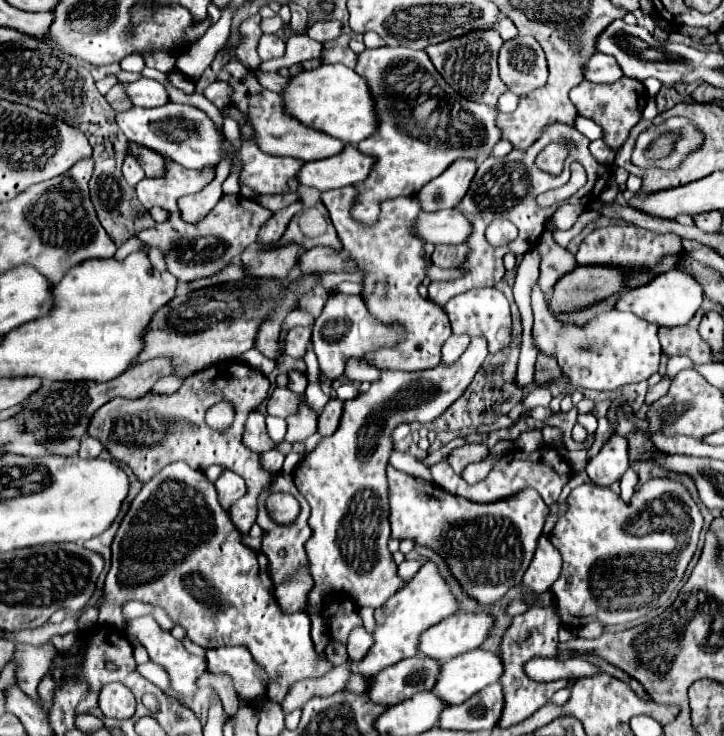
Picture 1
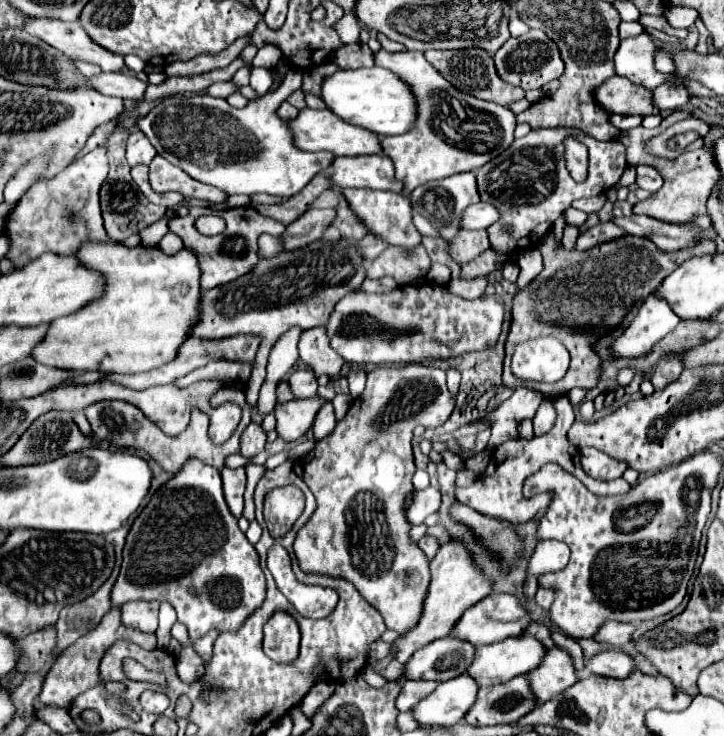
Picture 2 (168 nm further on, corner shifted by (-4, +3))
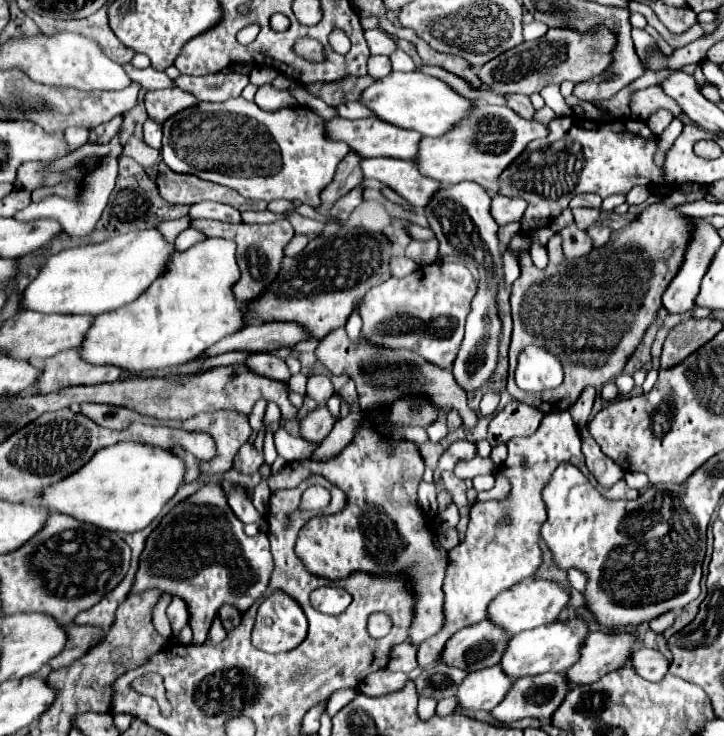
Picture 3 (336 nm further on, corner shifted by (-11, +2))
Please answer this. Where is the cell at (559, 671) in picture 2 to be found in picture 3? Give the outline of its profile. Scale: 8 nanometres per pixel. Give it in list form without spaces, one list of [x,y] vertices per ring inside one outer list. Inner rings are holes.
[[[592,633],[580,651],[580,661],[566,671],[570,683],[592,683],[602,675],[624,667],[640,641],[630,633]]]

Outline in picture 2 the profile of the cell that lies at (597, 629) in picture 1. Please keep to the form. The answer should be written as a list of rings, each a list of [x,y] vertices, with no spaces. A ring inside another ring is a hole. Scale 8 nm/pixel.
[[[605,622],[597,634],[593,636],[595,642],[607,642],[615,648],[619,648],[621,644],[627,644],[627,640],[631,640],[633,634],[633,626],[631,624],[619,624],[619,622]]]

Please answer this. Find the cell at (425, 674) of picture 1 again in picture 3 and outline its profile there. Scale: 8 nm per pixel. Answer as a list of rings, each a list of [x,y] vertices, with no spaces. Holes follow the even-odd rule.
[[[490,619],[458,631],[444,647],[442,661],[464,671],[478,671],[498,665],[508,649],[510,635]]]

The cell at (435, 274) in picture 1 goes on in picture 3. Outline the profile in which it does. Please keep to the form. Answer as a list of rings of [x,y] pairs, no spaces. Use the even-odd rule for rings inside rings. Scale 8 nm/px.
[[[684,185],[684,189],[672,189],[670,197],[650,205],[639,215],[634,223],[624,227],[620,233],[612,233],[610,241],[600,247],[592,249],[590,257],[580,257],[576,261],[568,261],[560,249],[560,237],[554,235],[548,243],[548,267],[536,269],[530,257],[520,257],[522,263],[522,275],[512,285],[512,319],[514,319],[514,331],[512,331],[512,343],[510,343],[510,371],[508,371],[508,393],[522,403],[534,405],[542,413],[556,413],[556,411],[568,411],[580,393],[592,385],[602,387],[604,383],[618,377],[630,359],[630,355],[636,351],[638,343],[642,341],[646,329],[654,323],[656,313],[662,309],[662,293],[668,287],[668,281],[672,281],[676,267],[684,259],[684,245],[688,243],[688,233],[692,225],[688,225],[688,219],[674,211],[676,205],[686,201],[704,199],[708,189],[700,189],[700,185]],[[528,345],[546,347],[554,355],[560,357],[564,367],[564,383],[550,391],[550,393],[536,393],[526,395],[520,393],[514,385],[514,367],[520,351]]]

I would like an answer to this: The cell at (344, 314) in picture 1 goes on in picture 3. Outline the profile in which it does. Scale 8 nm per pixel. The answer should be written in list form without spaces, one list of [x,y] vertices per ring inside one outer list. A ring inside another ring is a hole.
[[[440,261],[420,265],[414,273],[402,279],[390,277],[364,295],[360,305],[360,317],[364,321],[362,337],[376,341],[376,345],[390,345],[392,349],[416,349],[428,361],[450,367],[464,339],[464,321],[474,293],[476,283],[462,263]]]

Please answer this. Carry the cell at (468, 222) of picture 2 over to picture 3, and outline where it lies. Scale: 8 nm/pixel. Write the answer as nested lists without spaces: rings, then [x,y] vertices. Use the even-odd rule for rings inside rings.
[[[494,195],[492,197],[492,217],[496,217],[498,225],[506,225],[512,221],[520,221],[528,203],[524,199],[516,197],[504,197],[504,195]]]

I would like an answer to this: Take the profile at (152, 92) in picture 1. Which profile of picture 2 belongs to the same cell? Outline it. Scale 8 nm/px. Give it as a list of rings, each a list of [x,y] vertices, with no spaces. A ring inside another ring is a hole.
[[[107,72],[89,82],[101,94],[117,96],[117,98],[133,100],[133,102],[141,102],[145,96],[145,90],[149,86],[149,82],[139,80],[135,74],[123,74],[123,72]]]

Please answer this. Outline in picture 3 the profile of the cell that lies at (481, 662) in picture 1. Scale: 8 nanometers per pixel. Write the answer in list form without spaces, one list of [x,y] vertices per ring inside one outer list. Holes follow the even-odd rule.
[[[568,619],[568,621],[554,621],[552,625],[542,625],[512,637],[508,645],[508,653],[504,653],[502,669],[510,677],[526,677],[526,675],[540,675],[548,671],[568,671],[580,657],[580,647],[588,637],[586,623],[582,619]]]

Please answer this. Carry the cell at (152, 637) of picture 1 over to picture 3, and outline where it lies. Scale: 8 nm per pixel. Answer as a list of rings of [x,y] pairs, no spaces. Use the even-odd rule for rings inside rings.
[[[174,597],[170,607],[168,607],[168,619],[172,623],[172,631],[174,631],[174,637],[178,637],[180,629],[188,623],[190,619],[190,613],[188,613],[188,605],[184,603],[182,597]]]

